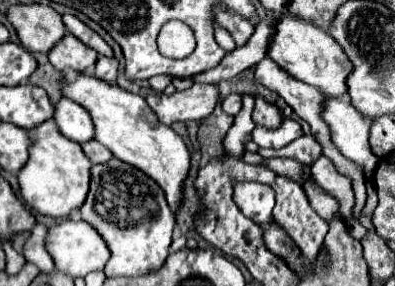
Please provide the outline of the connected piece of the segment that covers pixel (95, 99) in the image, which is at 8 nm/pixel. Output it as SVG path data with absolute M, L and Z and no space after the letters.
M77 74L75 78L65 78L61 82L61 92L65 98L79 102L91 116L95 126L95 140L113 152L115 158L143 170L149 174L167 196L171 208L175 208L181 200L181 186L189 170L189 152L183 144L181 136L173 132L173 128L161 124L153 110L149 110L147 102L139 94L125 92L117 84L101 82L89 74Z

